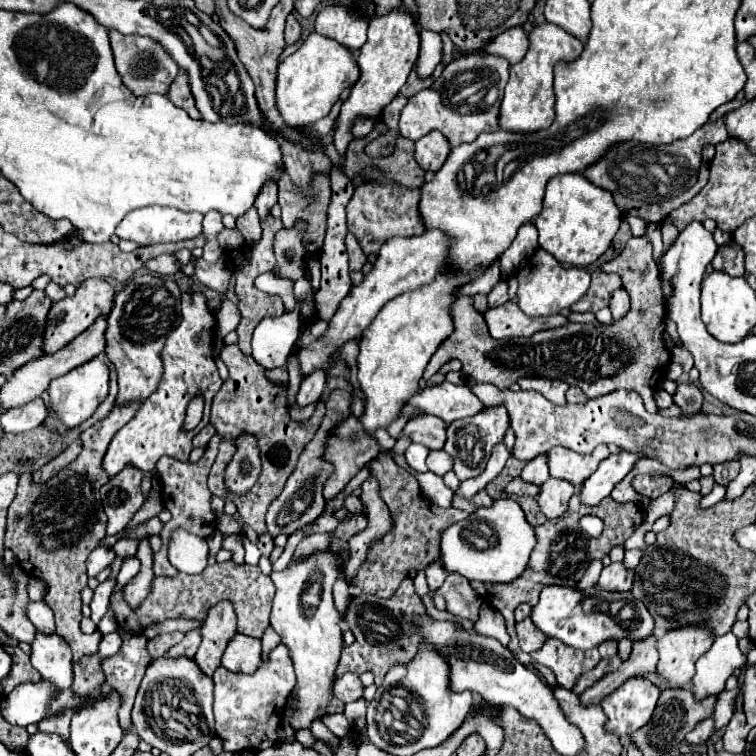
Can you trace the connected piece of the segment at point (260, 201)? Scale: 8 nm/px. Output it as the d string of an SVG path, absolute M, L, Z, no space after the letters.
M268 182L268 186L264 186L264 190L260 190L260 196L256 196L256 202L254 206L258 208L258 214L264 218L270 208L276 204L276 184L274 182Z

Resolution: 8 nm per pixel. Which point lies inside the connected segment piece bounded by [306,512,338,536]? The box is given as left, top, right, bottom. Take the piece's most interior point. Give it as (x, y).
(326, 523)

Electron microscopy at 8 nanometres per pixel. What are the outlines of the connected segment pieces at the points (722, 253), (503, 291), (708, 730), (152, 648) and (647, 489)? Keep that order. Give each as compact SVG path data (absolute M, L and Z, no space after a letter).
M734 242L720 246L716 258L712 260L712 268L718 272L726 272L730 276L742 276L744 274L744 252Z
M500 280L494 288L492 288L492 292L488 294L488 306L490 308L496 308L496 306L502 306L504 302L508 302L510 298L508 298L508 284L506 284L506 280Z
M706 718L702 722L696 724L696 728L686 736L686 742L688 744L702 744L708 740L708 736L714 732L714 722L712 718Z
M170 632L170 634L158 634L152 640L148 640L148 652L152 658L162 658L174 644L178 644L184 638L182 632Z
M636 474L634 478L632 478L632 486L634 486L634 490L638 492L638 494L642 494L642 496L648 496L648 498L658 498L658 496L662 496L662 494L666 494L670 488L672 488L672 478L668 478L668 476L656 476L656 478L652 478L650 480L650 476L648 474Z

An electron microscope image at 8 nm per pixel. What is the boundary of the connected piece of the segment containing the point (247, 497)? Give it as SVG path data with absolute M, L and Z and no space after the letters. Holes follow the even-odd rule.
M228 344L222 346L220 350L220 360L224 360L230 378L228 382L222 384L222 388L218 390L218 394L214 396L212 402L212 414L210 414L210 424L218 430L218 432L228 432L222 442L220 442L220 450L216 456L216 462L212 464L210 476L208 476L208 488L214 496L226 498L236 502L238 506L238 514L240 520L254 528L256 534L266 534L266 524L264 524L264 516L268 512L268 506L280 496L288 476L294 472L296 468L296 460L300 456L300 452L304 450L304 446L312 440L312 436L316 434L316 430L320 428L320 422L324 418L324 404L318 402L314 416L308 422L292 422L288 416L288 402L286 402L286 386L278 386L272 384L266 376L264 376L264 368L258 366L258 362L252 356L242 354L242 350L236 344ZM238 432L252 432L252 436L256 436L258 442L258 450L260 450L260 460L262 460L262 472L258 482L252 486L252 490L248 490L246 494L238 496L232 494L226 484L224 484L224 470L230 462L230 454L234 454L234 436Z

